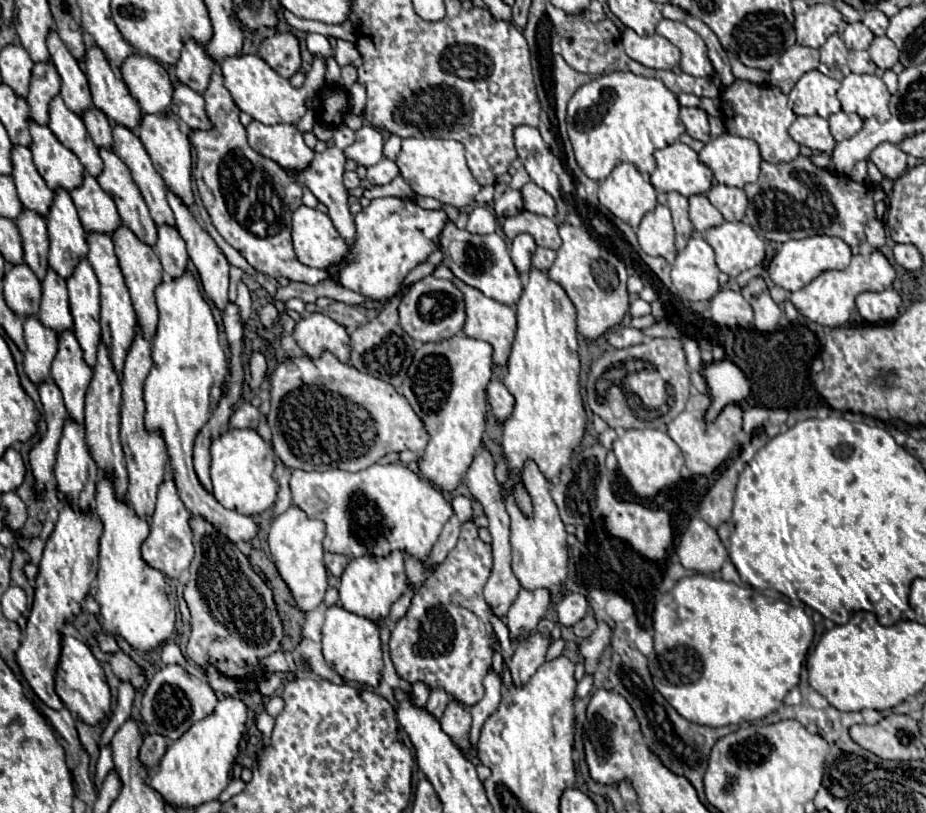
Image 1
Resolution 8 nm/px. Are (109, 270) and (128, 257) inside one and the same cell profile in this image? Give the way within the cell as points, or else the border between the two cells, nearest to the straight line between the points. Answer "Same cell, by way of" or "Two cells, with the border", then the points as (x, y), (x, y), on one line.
Two cells, with the border (112, 237), (115, 254), (117, 255), (118, 263), (121, 272), (123, 273), (127, 288), (129, 289), (129, 294), (137, 315), (138, 327)

